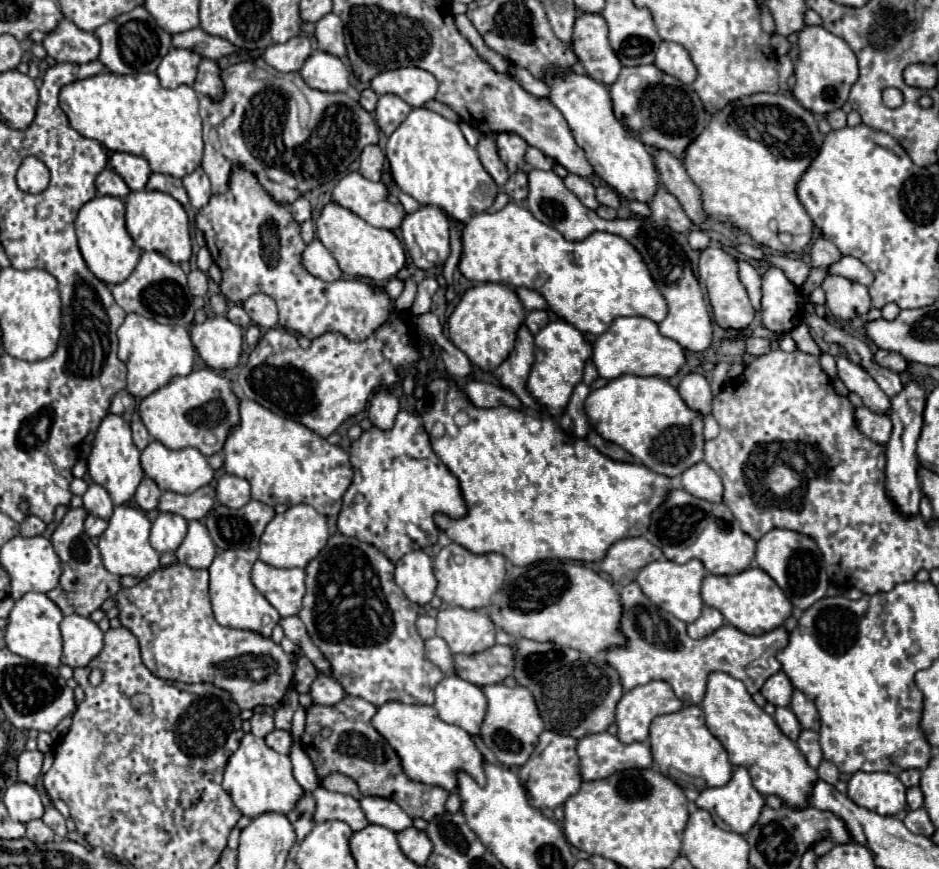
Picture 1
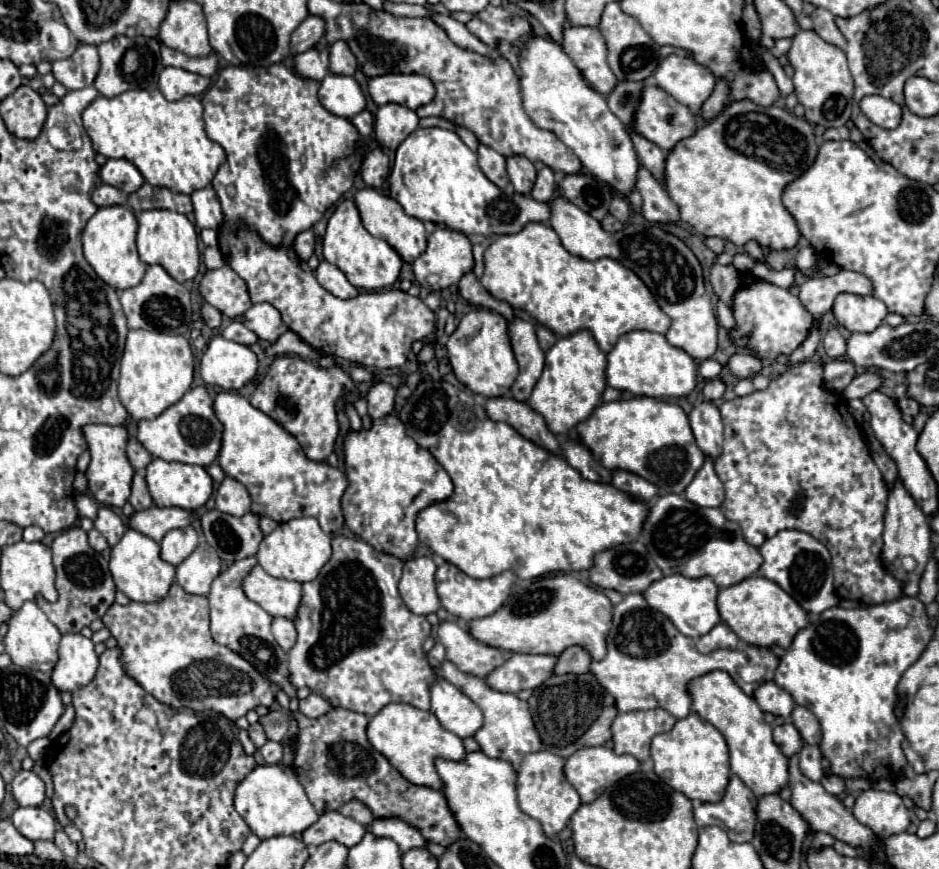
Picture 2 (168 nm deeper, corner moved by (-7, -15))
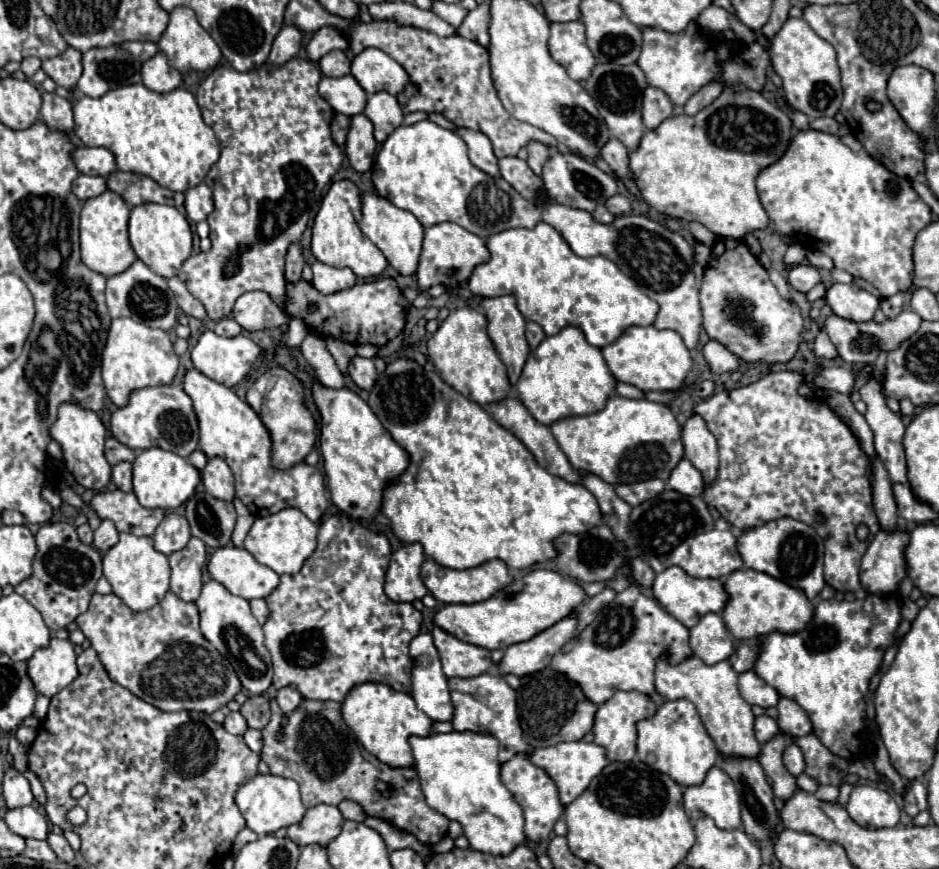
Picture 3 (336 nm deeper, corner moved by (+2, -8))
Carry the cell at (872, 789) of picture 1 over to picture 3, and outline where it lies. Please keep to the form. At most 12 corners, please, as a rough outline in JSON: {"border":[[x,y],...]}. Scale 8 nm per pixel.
{"border":[[855,786],[849,816],[867,828],[899,822],[893,796],[877,786]]}

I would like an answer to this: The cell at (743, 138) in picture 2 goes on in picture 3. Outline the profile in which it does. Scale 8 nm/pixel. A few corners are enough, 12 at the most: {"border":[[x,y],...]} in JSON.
{"border":[[731,84],[631,152],[643,200],[741,240],[791,118]]}

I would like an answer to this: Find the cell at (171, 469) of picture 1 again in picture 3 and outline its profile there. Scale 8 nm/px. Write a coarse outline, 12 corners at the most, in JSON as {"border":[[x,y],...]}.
{"border":[[143,450],[133,492],[145,508],[179,508],[199,470],[169,450]]}

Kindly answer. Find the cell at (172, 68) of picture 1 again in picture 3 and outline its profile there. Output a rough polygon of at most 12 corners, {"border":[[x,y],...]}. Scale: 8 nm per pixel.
{"border":[[159,52],[141,68],[143,84],[153,92],[171,92],[183,74]]}

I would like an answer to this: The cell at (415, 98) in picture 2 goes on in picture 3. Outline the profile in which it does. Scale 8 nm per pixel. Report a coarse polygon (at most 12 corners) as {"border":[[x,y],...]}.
{"border":[[377,48],[355,56],[351,74],[367,94],[399,96],[401,64]]}

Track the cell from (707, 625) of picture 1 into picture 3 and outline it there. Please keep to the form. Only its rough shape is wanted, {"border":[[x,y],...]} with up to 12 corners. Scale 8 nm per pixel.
{"border":[[705,614],[689,632],[705,664],[733,654],[721,614]]}

